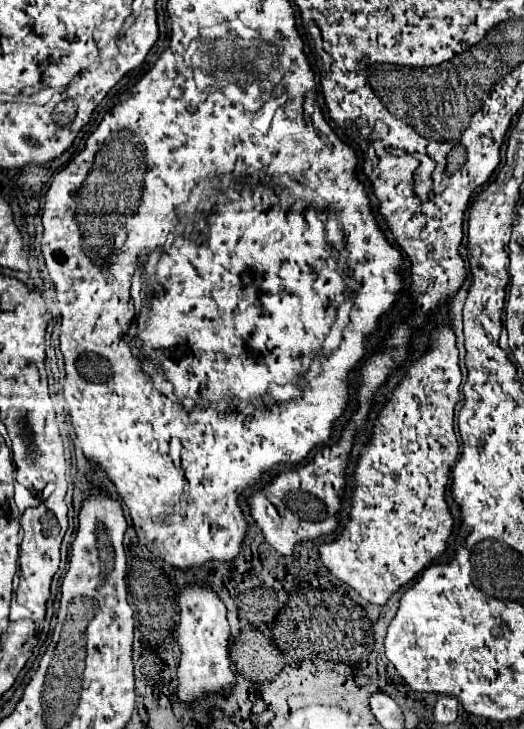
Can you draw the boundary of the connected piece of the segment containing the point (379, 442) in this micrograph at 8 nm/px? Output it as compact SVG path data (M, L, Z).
M444 324L432 332L430 350L408 368L406 378L398 384L390 404L384 406L374 424L372 438L364 448L354 474L358 490L352 494L350 522L344 526L338 540L320 544L322 564L372 604L386 604L396 590L414 580L416 574L446 550L454 520L444 494L450 470L460 454L454 434L454 406L460 402L460 382L462 374L458 366L456 336L452 326Z

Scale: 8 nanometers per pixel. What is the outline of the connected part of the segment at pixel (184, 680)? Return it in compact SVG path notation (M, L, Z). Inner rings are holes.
M188 586L180 596L180 624L178 642L182 658L178 666L176 696L182 704L190 706L208 694L228 696L232 692L236 674L230 670L230 626L226 620L226 606L208 586Z

